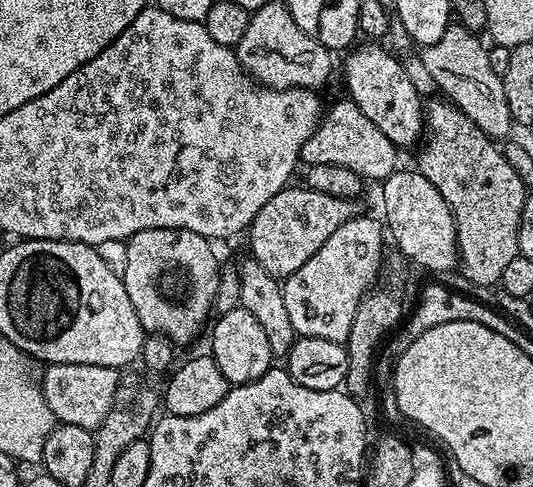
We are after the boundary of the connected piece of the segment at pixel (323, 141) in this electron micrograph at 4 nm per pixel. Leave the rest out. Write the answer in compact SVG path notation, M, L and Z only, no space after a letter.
M341 98L332 109L325 111L320 118L320 125L306 138L306 144L300 151L300 159L305 165L311 166L346 166L346 170L353 172L361 181L376 180L383 182L392 172L397 171L396 145L370 122L366 114L353 100Z

